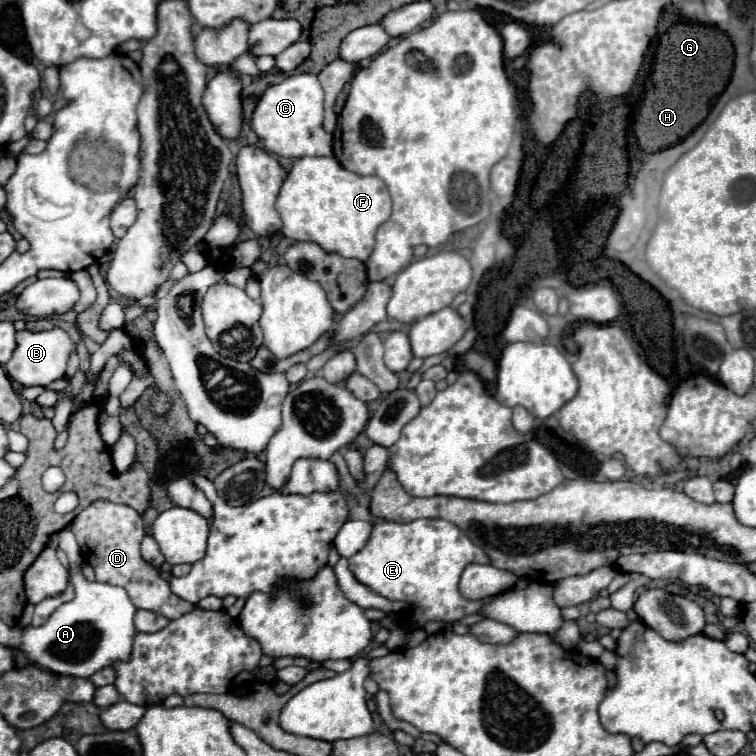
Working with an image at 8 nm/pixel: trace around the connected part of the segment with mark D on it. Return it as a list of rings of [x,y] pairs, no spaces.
[[[104,499],[94,501],[74,517],[72,533],[78,539],[84,561],[94,567],[96,581],[124,587],[138,609],[156,611],[168,619],[178,619],[194,609],[192,603],[178,599],[178,595],[170,591],[168,581],[160,577],[160,571],[142,559],[140,541],[144,537],[144,523],[140,513],[132,507],[116,505]]]

